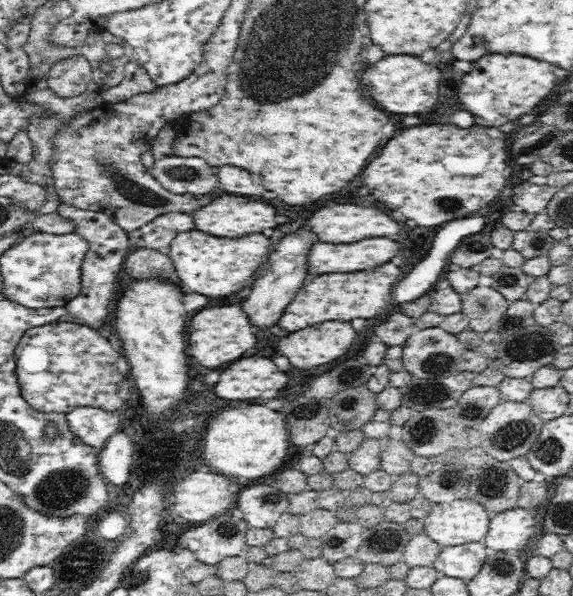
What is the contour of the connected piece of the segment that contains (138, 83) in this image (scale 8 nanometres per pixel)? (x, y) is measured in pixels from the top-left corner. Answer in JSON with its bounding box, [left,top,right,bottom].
[103,58,158,107]

